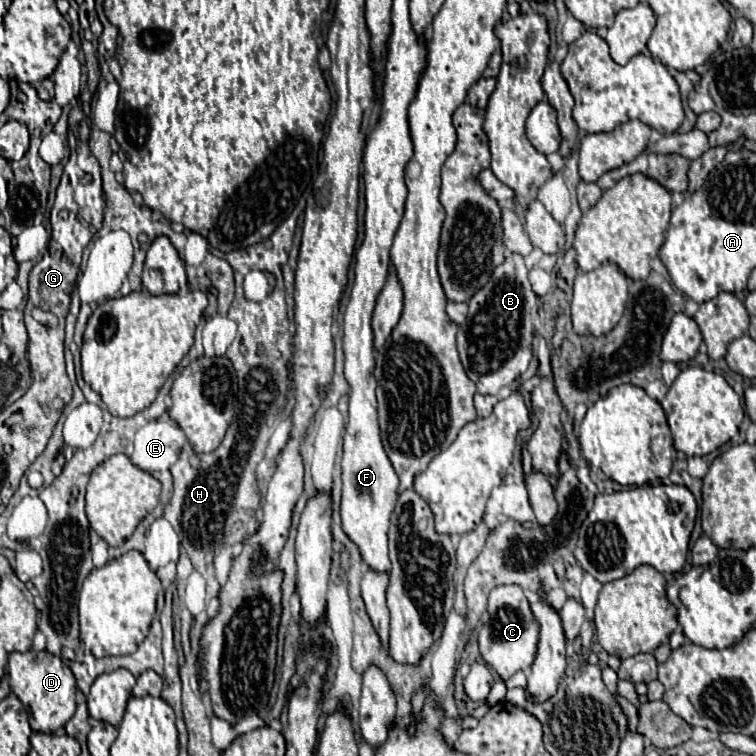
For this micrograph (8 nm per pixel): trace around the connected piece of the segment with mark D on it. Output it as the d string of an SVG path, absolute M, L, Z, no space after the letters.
M28 650L28 652L12 652L8 662L8 680L12 692L18 700L26 706L30 716L30 726L36 732L52 734L54 730L62 728L76 710L76 680L72 670L54 654L42 650Z

